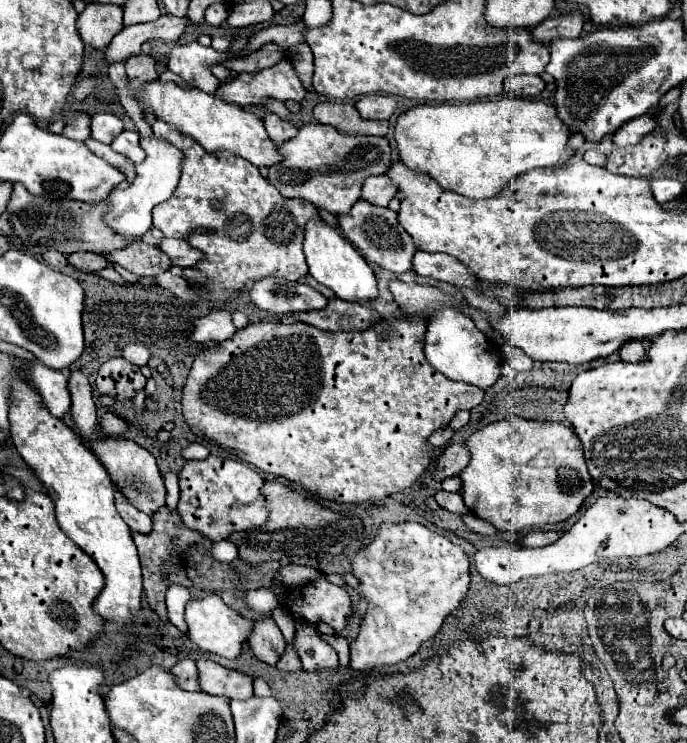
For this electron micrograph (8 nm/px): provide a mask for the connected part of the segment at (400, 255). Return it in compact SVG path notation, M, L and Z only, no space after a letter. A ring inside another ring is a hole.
M358 200L352 210L344 216L338 216L342 234L352 242L352 246L372 264L378 264L384 270L390 270L394 274L404 274L412 270L412 256L418 252L416 244L412 242L410 234L400 228L398 214L390 208L376 208L364 200Z

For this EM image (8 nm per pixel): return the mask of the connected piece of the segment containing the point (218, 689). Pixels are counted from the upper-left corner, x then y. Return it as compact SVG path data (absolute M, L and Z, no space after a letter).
M198 660L196 666L198 666L198 674L200 674L200 688L206 694L238 698L238 700L246 700L254 694L252 676L228 670L212 660Z

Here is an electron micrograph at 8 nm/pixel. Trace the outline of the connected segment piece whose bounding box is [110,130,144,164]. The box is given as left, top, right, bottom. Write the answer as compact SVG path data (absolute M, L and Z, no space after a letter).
M124 130L124 132L120 132L120 134L112 140L112 144L110 144L110 146L112 146L116 152L124 154L126 158L130 158L130 160L136 164L136 162L144 160L144 150L140 148L138 140L140 140L138 132Z

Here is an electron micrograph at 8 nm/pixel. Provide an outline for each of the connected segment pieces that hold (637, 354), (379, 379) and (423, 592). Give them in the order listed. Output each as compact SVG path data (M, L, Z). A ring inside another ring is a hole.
M628 340L626 344L620 346L618 356L620 356L622 360L628 360L628 362L642 360L642 358L644 358L644 346L640 344L640 340Z
M404 316L396 320L380 320L376 328L370 328L368 332L324 332L304 322L256 322L248 328L242 328L232 336L230 340L224 340L216 344L214 348L202 350L188 374L184 394L182 394L182 412L190 426L190 430L208 442L220 446L220 448L236 452L238 458L244 462L250 462L262 472L286 478L292 484L298 484L300 488L316 494L324 500L334 502L366 502L372 498L386 498L390 494L402 492L410 488L430 466L432 458L436 456L434 446L428 442L432 432L446 428L452 420L452 416L458 410L472 410L476 408L482 398L484 390L476 386L468 386L464 382L452 382L440 372L436 372L426 356L424 356L424 334L426 334L426 320L404 320Z
M382 522L374 542L360 548L356 556L352 556L350 566L354 578L358 580L358 594L368 602L358 638L350 644L350 666L356 670L368 670L382 664L398 664L416 654L420 644L432 638L440 630L444 618L460 606L470 584L468 556L464 550L458 544L452 544L448 538L416 522Z

